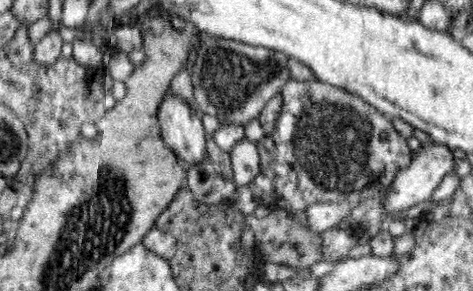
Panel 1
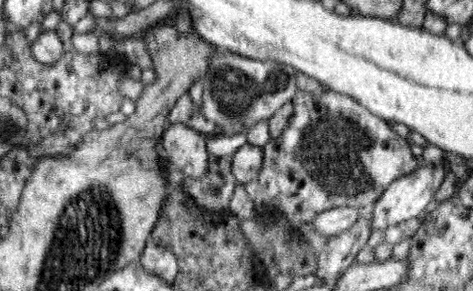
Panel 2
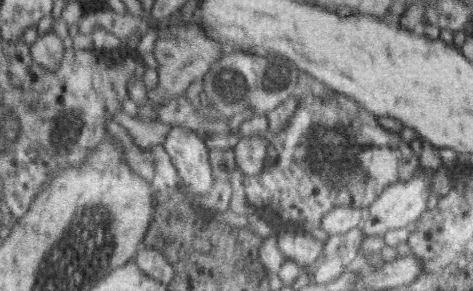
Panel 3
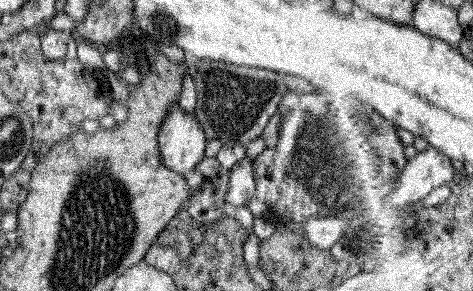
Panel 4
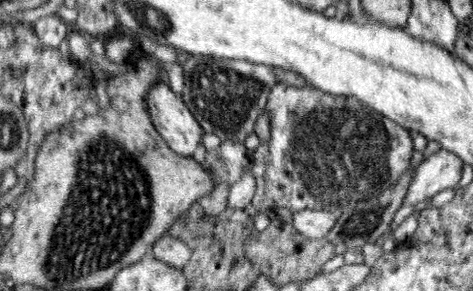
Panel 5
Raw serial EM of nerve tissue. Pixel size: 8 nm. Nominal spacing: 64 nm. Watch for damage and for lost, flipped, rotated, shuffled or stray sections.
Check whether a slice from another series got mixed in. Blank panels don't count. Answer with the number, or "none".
none

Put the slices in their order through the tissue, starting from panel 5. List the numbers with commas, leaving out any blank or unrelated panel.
5, 4, 1, 2, 3

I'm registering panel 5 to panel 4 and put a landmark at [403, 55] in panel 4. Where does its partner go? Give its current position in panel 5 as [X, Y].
[400, 55]

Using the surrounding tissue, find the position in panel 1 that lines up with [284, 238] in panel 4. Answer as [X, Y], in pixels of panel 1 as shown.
[279, 220]

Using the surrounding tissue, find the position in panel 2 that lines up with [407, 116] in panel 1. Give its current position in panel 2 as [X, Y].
[411, 124]

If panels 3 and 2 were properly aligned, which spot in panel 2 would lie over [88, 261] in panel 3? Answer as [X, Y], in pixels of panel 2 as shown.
[90, 260]

